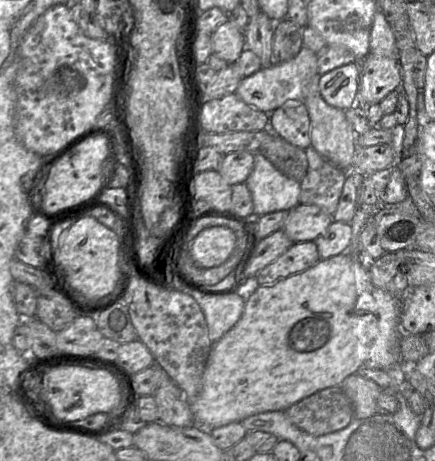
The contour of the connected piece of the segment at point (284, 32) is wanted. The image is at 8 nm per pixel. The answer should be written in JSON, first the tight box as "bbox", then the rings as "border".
{"bbox":[271,18,303,64],"border":[[[287,18],[275,22],[271,64],[288,61],[298,54],[303,47],[303,28]]]}

